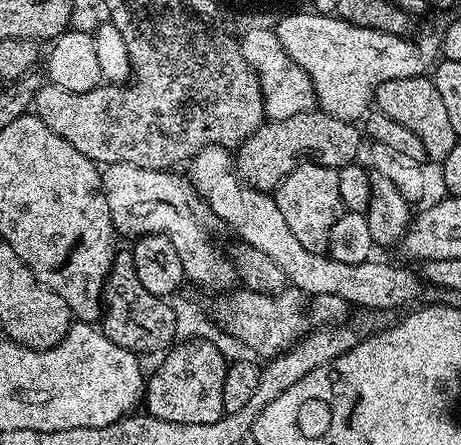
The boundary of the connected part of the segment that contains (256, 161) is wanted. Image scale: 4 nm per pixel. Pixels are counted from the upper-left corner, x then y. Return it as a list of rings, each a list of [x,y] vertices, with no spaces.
[[[320,108],[291,115],[291,119],[266,120],[235,150],[235,172],[253,189],[276,190],[281,180],[302,163],[316,163],[339,170],[358,160],[363,133],[354,122],[335,119],[322,113]]]

